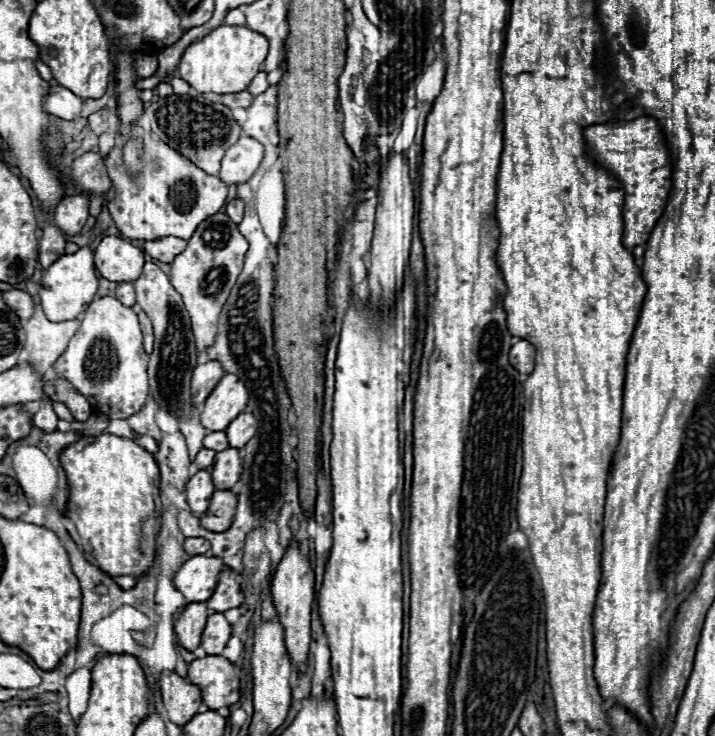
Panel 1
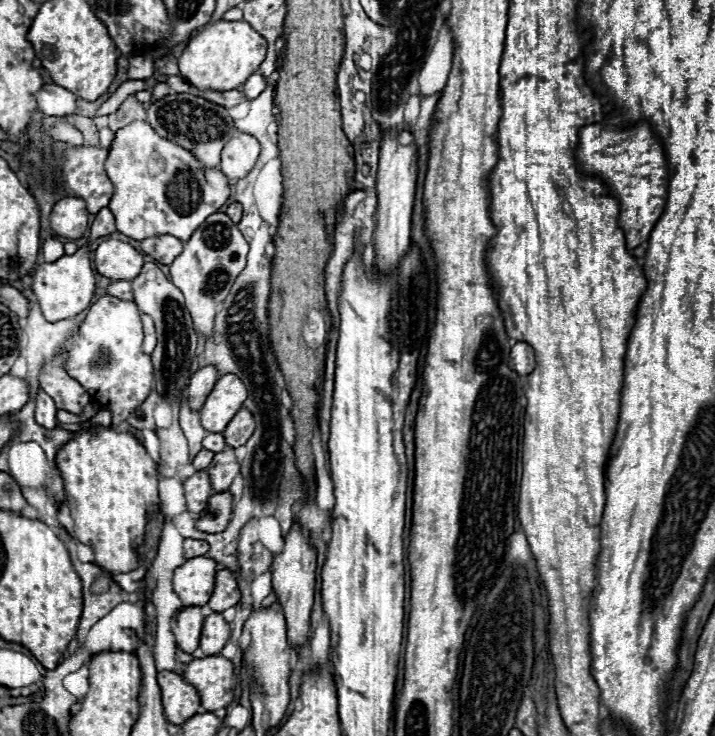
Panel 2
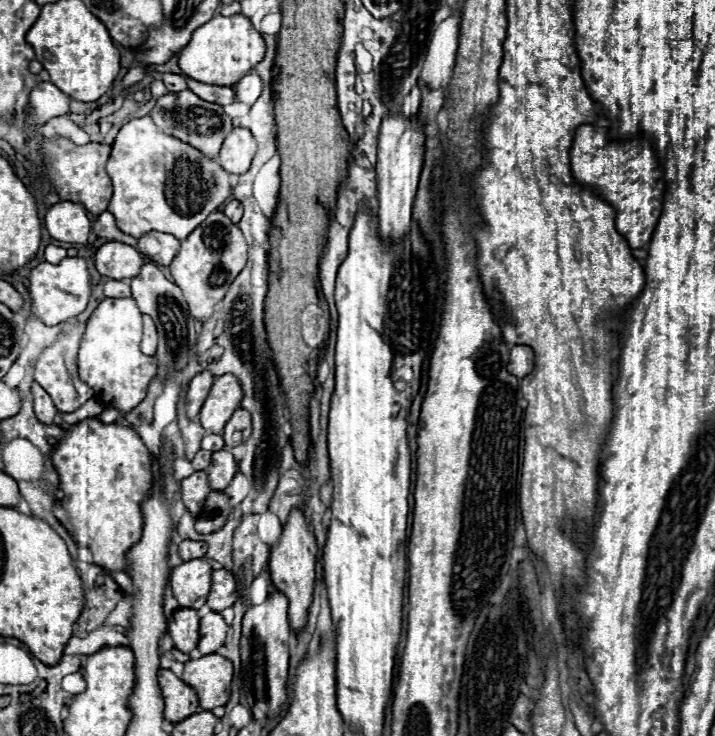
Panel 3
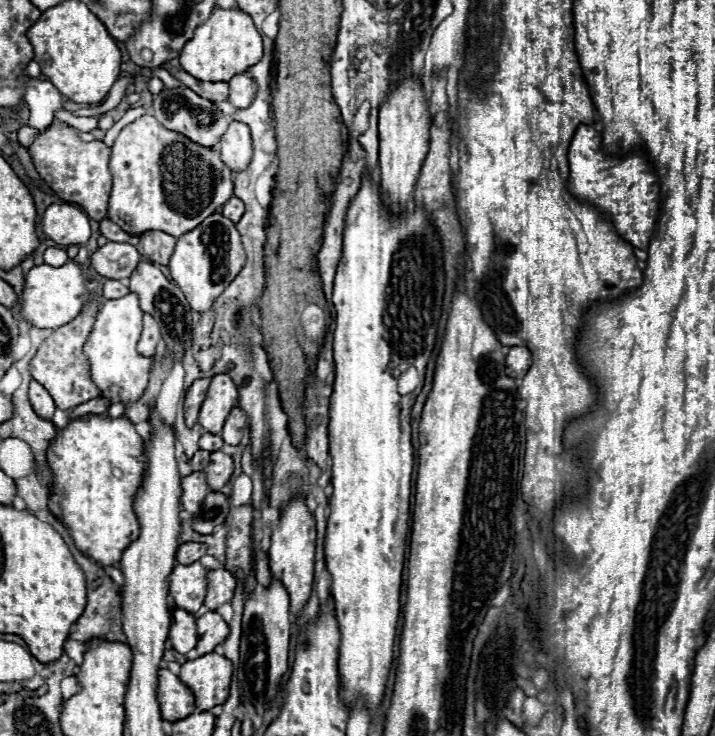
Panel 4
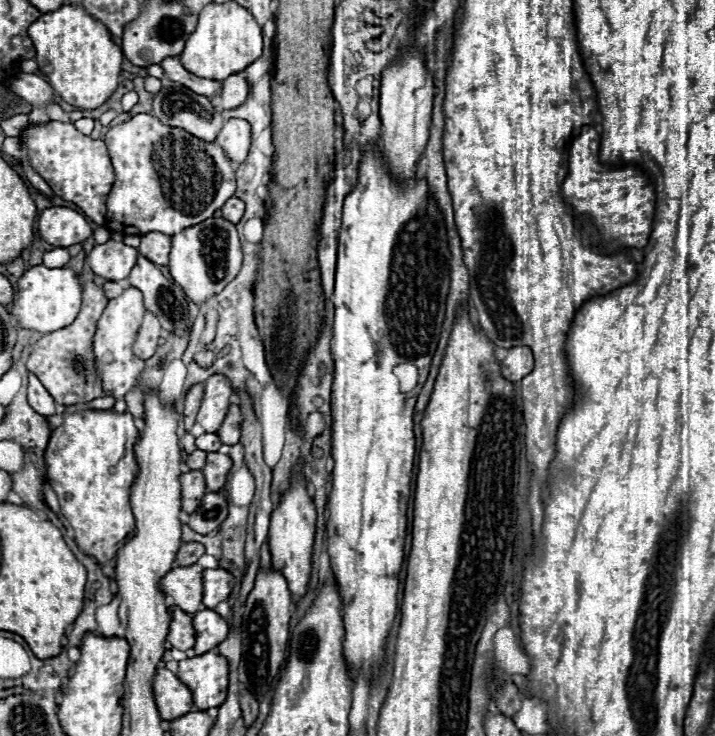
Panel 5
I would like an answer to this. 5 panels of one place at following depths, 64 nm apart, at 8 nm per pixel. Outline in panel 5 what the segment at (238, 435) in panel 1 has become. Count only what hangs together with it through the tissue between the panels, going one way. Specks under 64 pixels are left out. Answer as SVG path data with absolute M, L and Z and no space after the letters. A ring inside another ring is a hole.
M230 404L228 414L226 414L220 430L216 432L224 444L232 446L232 444L236 444L240 440L240 422L242 422L240 408L236 404Z

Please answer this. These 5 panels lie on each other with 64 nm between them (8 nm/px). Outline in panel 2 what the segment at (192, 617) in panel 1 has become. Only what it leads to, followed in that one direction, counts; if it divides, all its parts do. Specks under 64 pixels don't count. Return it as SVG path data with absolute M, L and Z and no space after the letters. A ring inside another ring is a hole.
M188 606L178 612L172 632L176 636L176 644L180 650L192 654L198 648L202 622L204 622L204 616L202 616L200 608L196 608L196 606Z

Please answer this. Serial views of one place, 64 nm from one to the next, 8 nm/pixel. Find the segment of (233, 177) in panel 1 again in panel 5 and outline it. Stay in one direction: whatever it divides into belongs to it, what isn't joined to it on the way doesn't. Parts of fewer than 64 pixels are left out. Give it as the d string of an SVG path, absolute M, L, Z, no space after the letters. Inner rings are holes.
M230 118L222 124L216 144L224 148L224 154L232 162L244 162L250 148L250 124L242 118Z

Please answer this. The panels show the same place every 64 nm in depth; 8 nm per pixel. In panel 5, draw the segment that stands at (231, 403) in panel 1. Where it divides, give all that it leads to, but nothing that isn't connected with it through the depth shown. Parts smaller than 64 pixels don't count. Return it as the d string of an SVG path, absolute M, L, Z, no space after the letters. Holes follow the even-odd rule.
M214 374L204 382L204 398L202 398L202 406L196 416L196 422L206 432L218 432L228 412L232 394L234 394L232 384L222 374Z

